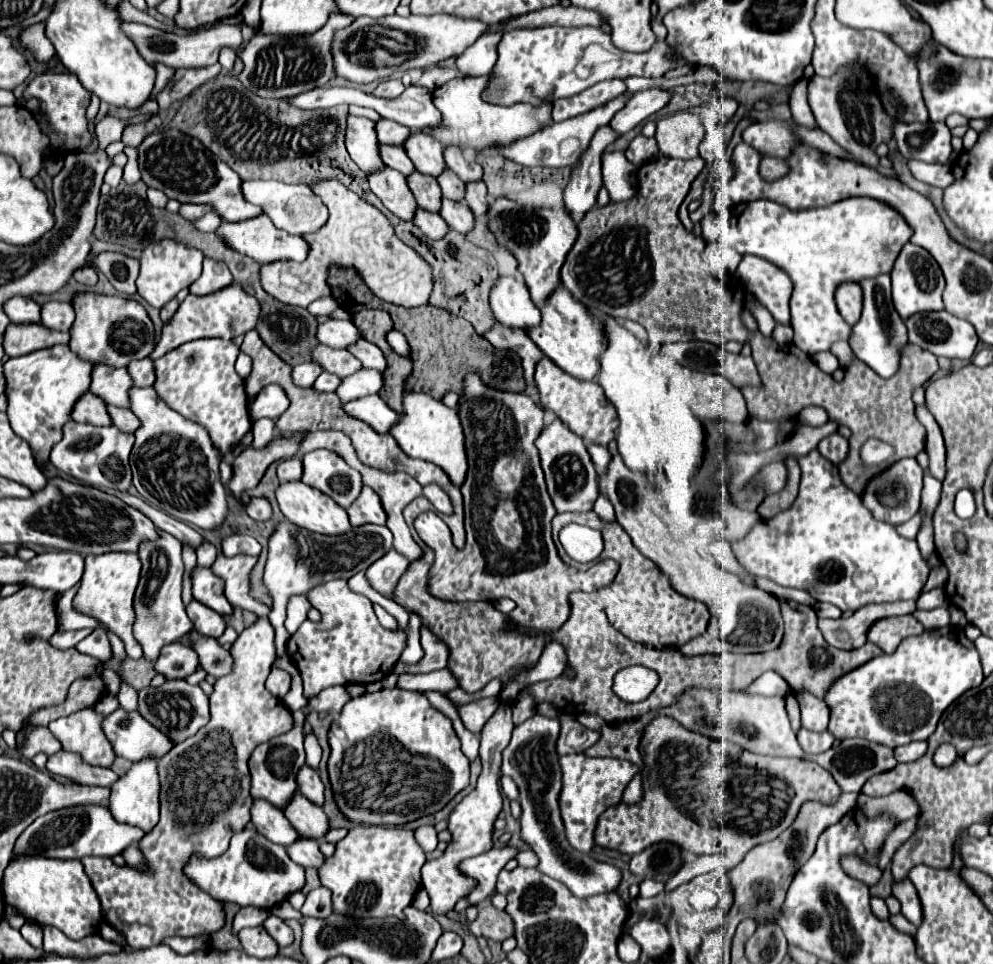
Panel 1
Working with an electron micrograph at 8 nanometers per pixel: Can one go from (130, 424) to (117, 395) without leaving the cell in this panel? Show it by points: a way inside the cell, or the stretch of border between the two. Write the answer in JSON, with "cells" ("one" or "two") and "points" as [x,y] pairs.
{"cells":"two","points":[[106,405],[118,406],[119,408],[130,408]]}

